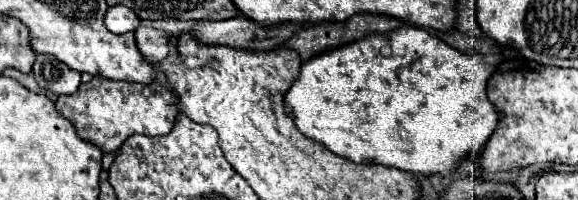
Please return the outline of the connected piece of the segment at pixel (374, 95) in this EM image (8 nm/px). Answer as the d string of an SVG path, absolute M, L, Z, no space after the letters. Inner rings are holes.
M403 25L385 35L373 33L373 35L367 35L365 39L359 39L357 43L349 43L347 47L337 47L337 51L325 51L325 55L313 55L313 59L309 59L309 63L301 63L301 71L299 71L297 79L293 81L293 87L283 95L285 111L293 117L297 129L305 137L309 137L317 143L323 143L331 153L351 159L355 163L379 163L379 165L397 167L397 169L409 171L409 173L421 173L421 175L431 175L431 173L449 175L455 171L457 161L461 161L463 157L469 157L469 155L477 157L497 127L497 111L495 111L493 103L487 99L485 87L487 87L487 79L495 71L495 65L501 63L501 59L503 59L501 55L477 55L475 57L475 55L461 53L461 51L453 49L451 45L447 45L437 35L431 35L423 27Z

